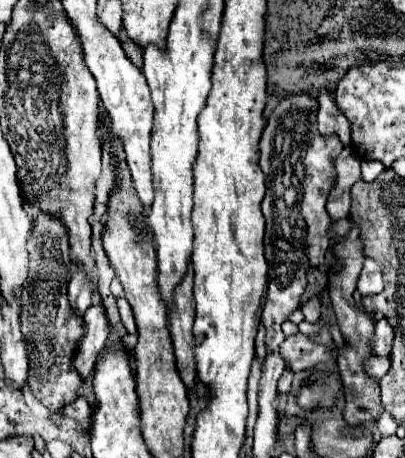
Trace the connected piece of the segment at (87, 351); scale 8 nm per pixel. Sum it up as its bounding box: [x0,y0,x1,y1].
[72,304,110,380]

